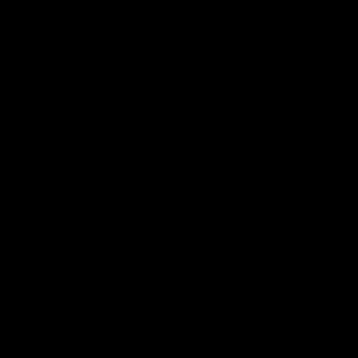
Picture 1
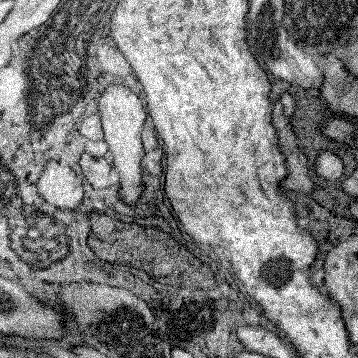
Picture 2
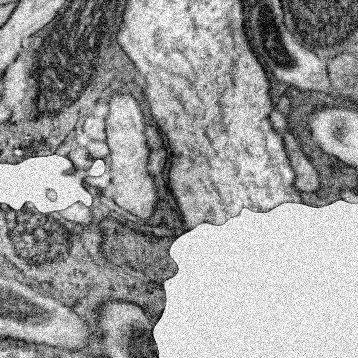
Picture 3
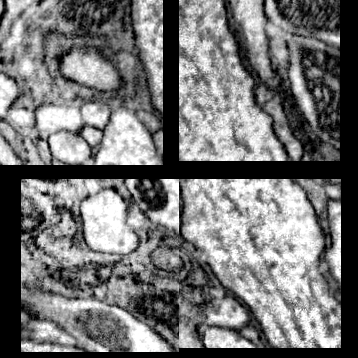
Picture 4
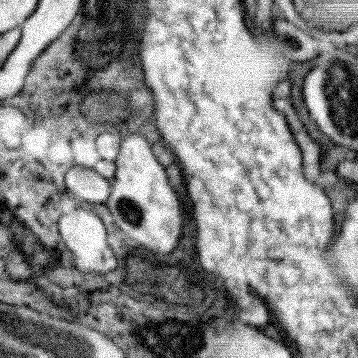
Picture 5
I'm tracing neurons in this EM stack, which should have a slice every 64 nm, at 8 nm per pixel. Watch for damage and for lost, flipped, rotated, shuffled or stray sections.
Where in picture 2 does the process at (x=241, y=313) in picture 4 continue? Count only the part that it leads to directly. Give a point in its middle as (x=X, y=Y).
(x=258, y=340)

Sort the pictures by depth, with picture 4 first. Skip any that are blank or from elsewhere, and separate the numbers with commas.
4, 5, 3, 2

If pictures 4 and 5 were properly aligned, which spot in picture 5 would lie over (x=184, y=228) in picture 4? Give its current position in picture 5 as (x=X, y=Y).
(x=204, y=257)

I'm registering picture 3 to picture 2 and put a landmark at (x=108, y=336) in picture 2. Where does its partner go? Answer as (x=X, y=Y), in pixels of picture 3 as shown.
(x=108, y=336)

